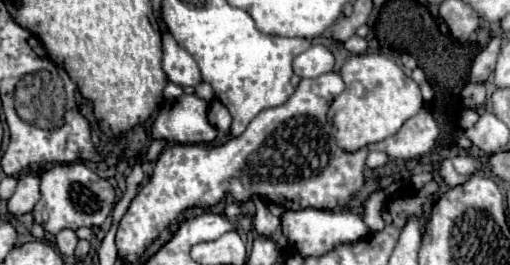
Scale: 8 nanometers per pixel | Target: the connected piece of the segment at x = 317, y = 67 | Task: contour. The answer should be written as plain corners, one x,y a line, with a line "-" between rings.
312,45
308,51
294,57
294,73
300,79
320,77
334,67
334,57
324,45

